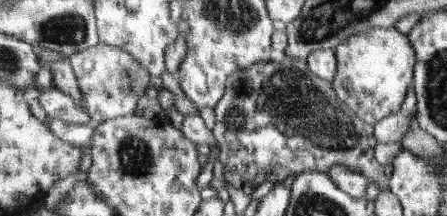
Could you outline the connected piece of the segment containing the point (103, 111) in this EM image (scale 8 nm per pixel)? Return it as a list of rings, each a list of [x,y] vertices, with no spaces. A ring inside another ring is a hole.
[[[103,42],[73,54],[71,62],[84,95],[86,109],[96,125],[105,120],[133,115],[137,103],[145,96],[152,82],[151,72],[147,71],[131,53]]]

